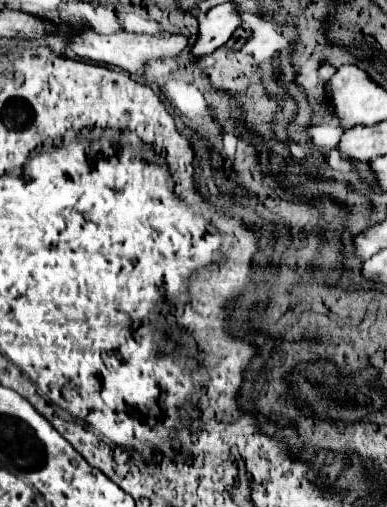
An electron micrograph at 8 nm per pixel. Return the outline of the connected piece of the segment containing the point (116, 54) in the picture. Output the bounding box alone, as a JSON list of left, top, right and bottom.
[71,30,187,76]

